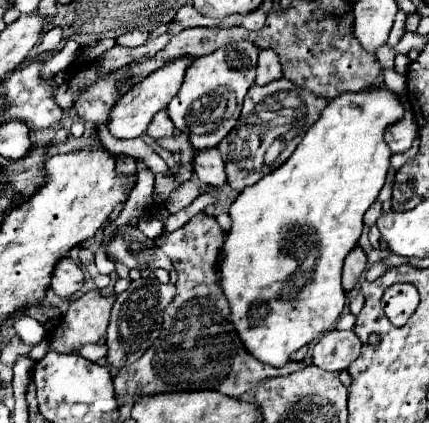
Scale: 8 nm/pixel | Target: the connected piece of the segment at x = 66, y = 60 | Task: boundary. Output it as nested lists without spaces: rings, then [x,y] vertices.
[[[71,37],[69,39],[63,39],[63,49],[57,51],[49,61],[47,61],[47,73],[61,73],[63,69],[67,69],[67,65],[71,65],[71,61],[75,59],[77,51],[79,51],[79,45],[77,41],[73,41]]]

